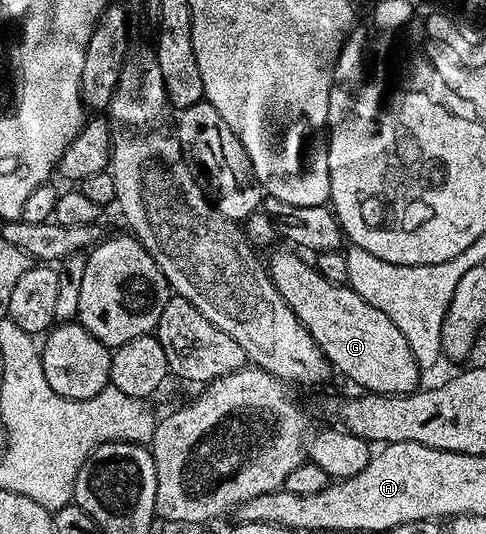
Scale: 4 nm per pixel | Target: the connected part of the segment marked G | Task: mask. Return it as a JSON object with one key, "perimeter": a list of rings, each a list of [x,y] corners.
{"perimeter":[[[280,250],[272,259],[267,259],[268,275],[282,300],[286,300],[294,316],[314,336],[318,348],[322,348],[333,367],[369,394],[413,393],[421,385],[422,368],[414,360],[402,332],[394,328],[390,316],[366,304],[351,286],[330,284],[330,280],[316,271],[315,265],[308,263],[307,266],[299,253],[288,250]]]}

